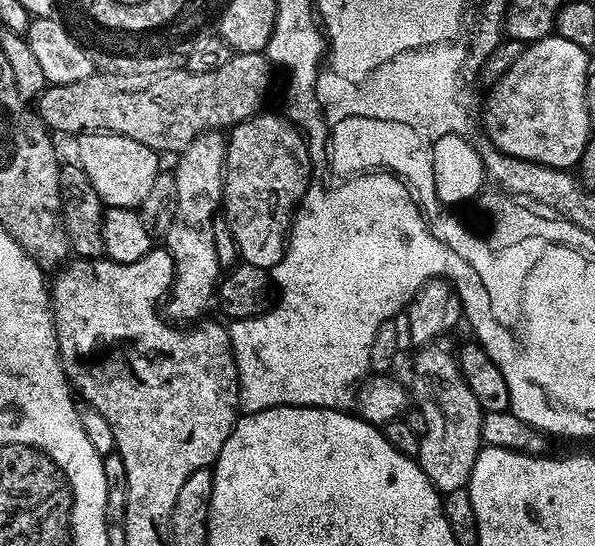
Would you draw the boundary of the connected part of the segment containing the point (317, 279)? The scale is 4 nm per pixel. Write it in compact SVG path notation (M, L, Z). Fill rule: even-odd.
M392 173L352 174L345 181L345 185L343 187L339 187L339 191L331 191L331 195L319 195L319 191L315 191L315 195L311 195L311 199L303 199L302 203L299 204L295 213L295 218L291 224L287 249L283 252L281 261L277 264L277 266L270 268L269 271L269 275L273 280L274 286L276 283L276 285L279 286L280 293L283 294L283 305L277 308L275 311L275 335L277 338L279 338L279 355L251 355L252 320L250 318L234 320L234 322L232 322L229 327L229 334L231 337L231 351L233 354L235 354L235 364L239 370L239 406L244 412L250 413L253 411L264 411L270 407L334 407L336 409L343 409L348 406L346 403L349 402L350 399L352 402L352 392L350 395L347 390L349 390L351 386L354 388L356 384L358 384L360 380L362 380L364 376L368 374L370 365L370 349L373 347L373 339L375 336L377 336L379 328L383 322L387 320L394 320L397 316L395 314L397 314L399 310L402 312L412 300L409 298L409 296L407 296L407 259L415 259L415 203L423 202L421 201L421 197L416 196L416 186L414 184L407 184L408 183L404 182L404 180L398 179L396 175Z

